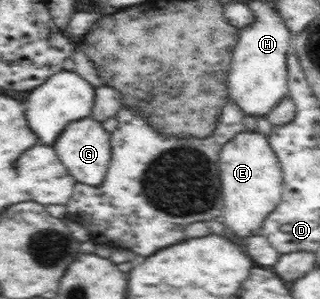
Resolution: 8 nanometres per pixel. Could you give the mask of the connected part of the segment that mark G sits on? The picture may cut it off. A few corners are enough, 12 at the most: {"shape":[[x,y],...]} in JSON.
{"shape":[[93,116],[71,122],[53,146],[75,181],[101,185],[111,133]]}

